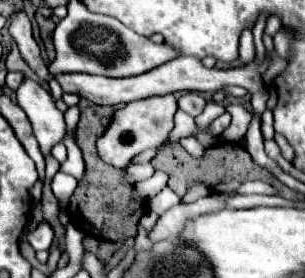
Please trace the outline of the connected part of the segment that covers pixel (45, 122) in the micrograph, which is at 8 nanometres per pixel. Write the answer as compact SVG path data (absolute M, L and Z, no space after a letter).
M32 79L22 81L22 85L16 91L16 99L34 127L34 137L40 143L40 151L48 155L50 149L56 143L60 143L66 135L64 113L56 107L50 93L46 93Z

